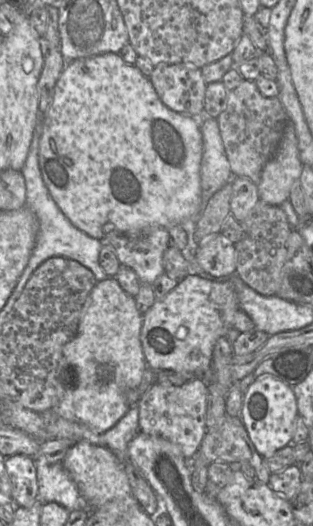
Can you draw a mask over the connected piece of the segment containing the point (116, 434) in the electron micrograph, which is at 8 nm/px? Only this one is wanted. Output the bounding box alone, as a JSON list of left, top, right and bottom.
[98,405,139,465]

